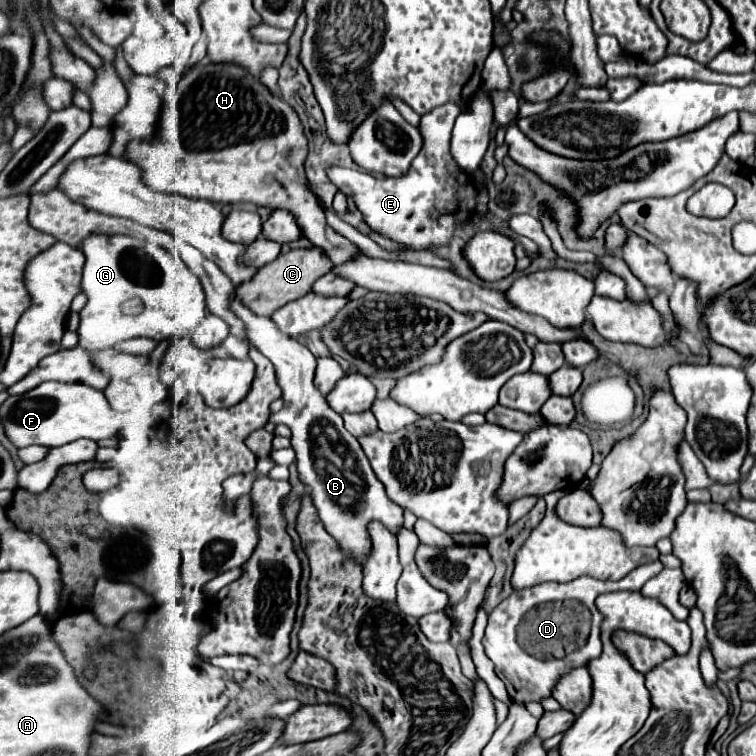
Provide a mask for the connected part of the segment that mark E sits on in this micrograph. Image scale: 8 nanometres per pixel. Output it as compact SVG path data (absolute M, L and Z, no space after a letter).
M445 104L429 114L421 116L421 136L423 148L415 158L409 174L401 178L375 178L367 172L331 168L329 178L347 196L353 198L355 206L361 210L365 224L405 248L427 250L449 246L453 232L459 224L465 224L477 206L477 188L465 170L457 168L453 162L449 142L453 122L461 108L455 104Z

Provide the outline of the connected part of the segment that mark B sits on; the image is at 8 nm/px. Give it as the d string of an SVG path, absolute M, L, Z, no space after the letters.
M231 296L231 310L243 322L249 342L275 366L277 382L289 406L281 412L271 414L269 422L284 424L293 430L293 450L297 452L299 478L305 486L311 486L311 496L319 518L325 524L325 530L337 540L337 544L349 558L363 560L369 554L371 544L367 522L381 520L395 534L403 524L403 510L387 498L385 488L371 470L357 438L345 430L343 418L329 408L325 396L315 388L315 356L295 338L281 334L271 318L257 316L235 296Z

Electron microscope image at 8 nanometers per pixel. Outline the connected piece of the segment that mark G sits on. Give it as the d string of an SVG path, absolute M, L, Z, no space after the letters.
M91 234L79 250L85 254L81 288L89 298L77 330L81 348L97 352L139 336L157 342L169 336L185 336L207 316L199 278L167 248L123 234Z

